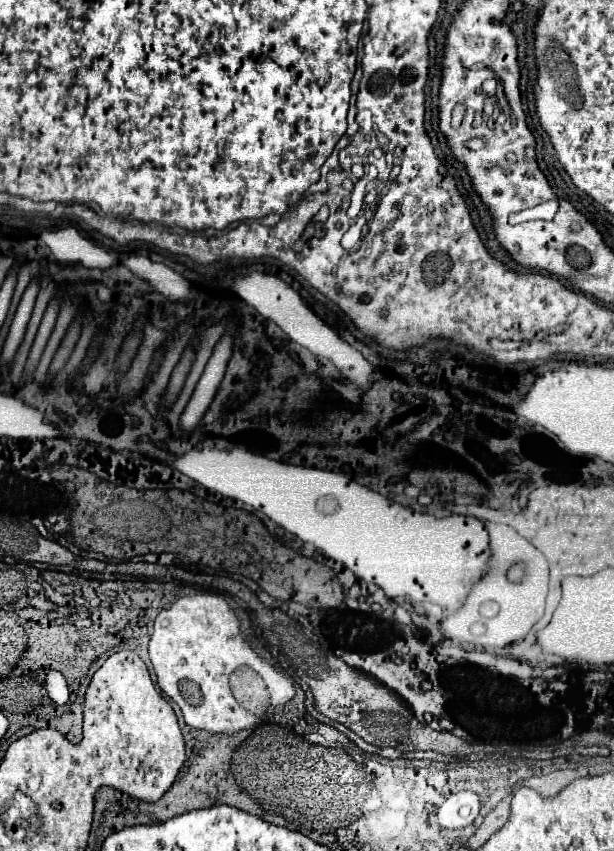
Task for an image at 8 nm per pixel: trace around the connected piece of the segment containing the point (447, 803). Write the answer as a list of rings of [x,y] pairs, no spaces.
[[[456,792],[444,800],[438,808],[438,824],[442,828],[464,828],[472,824],[478,816],[480,800],[474,792]]]

